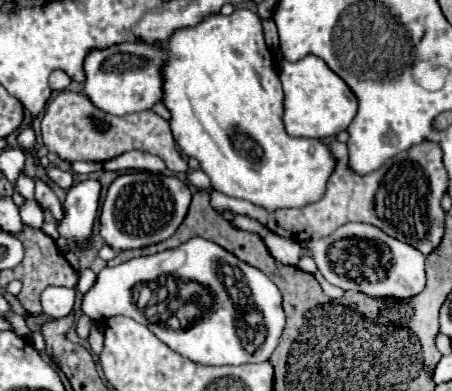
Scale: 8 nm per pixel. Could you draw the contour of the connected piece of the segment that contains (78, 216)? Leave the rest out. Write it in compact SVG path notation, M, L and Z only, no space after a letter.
M83 180L69 188L65 198L65 218L57 226L57 246L63 254L73 244L87 242L93 228L93 220L99 210L99 194L99 180Z

